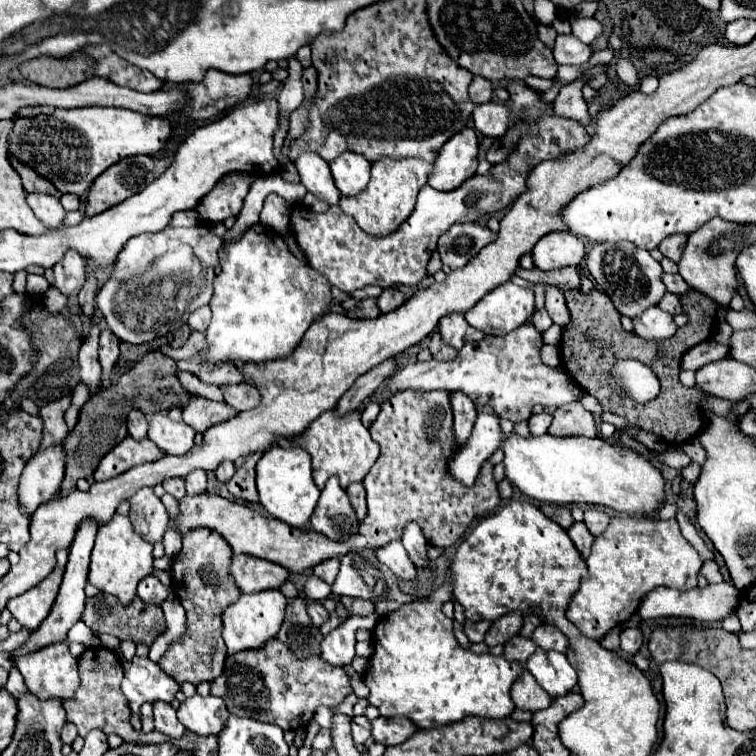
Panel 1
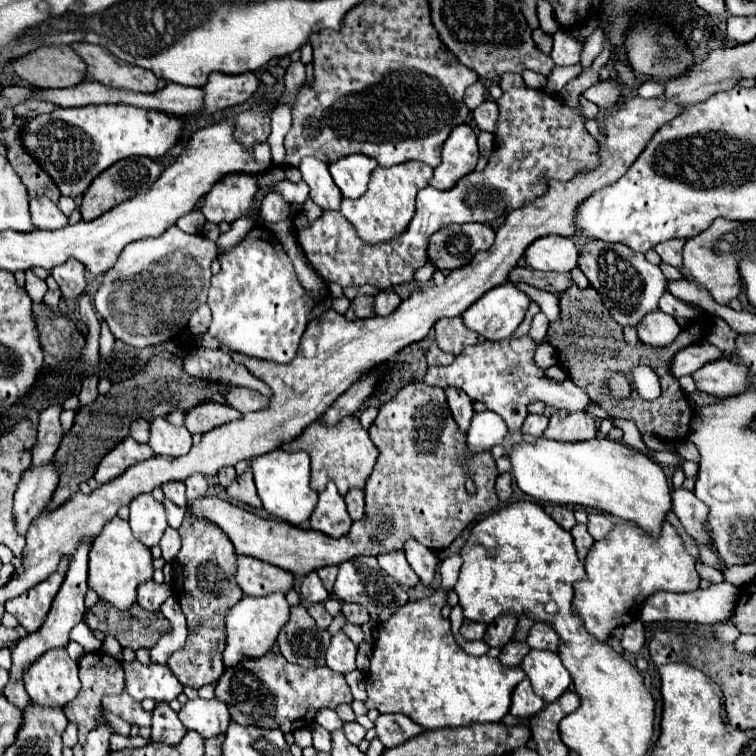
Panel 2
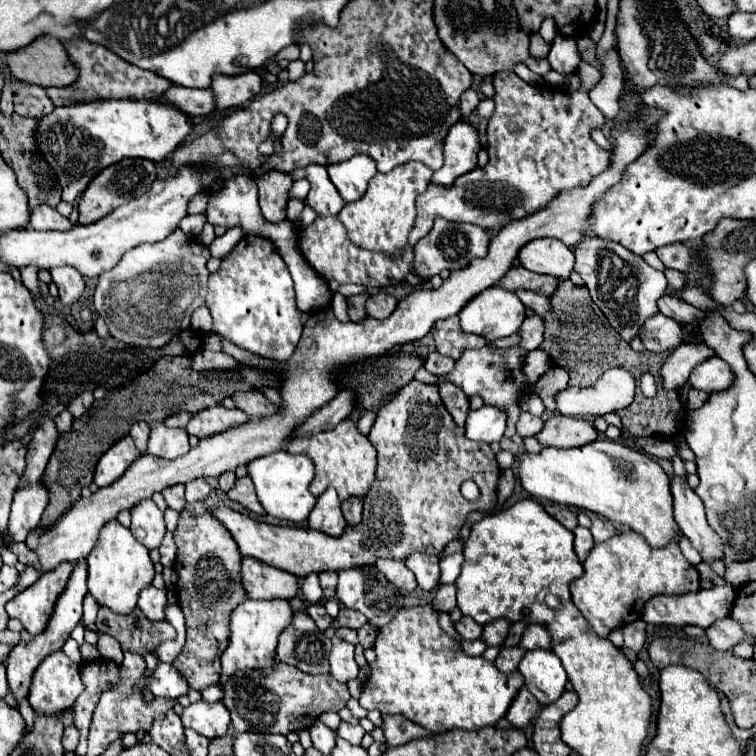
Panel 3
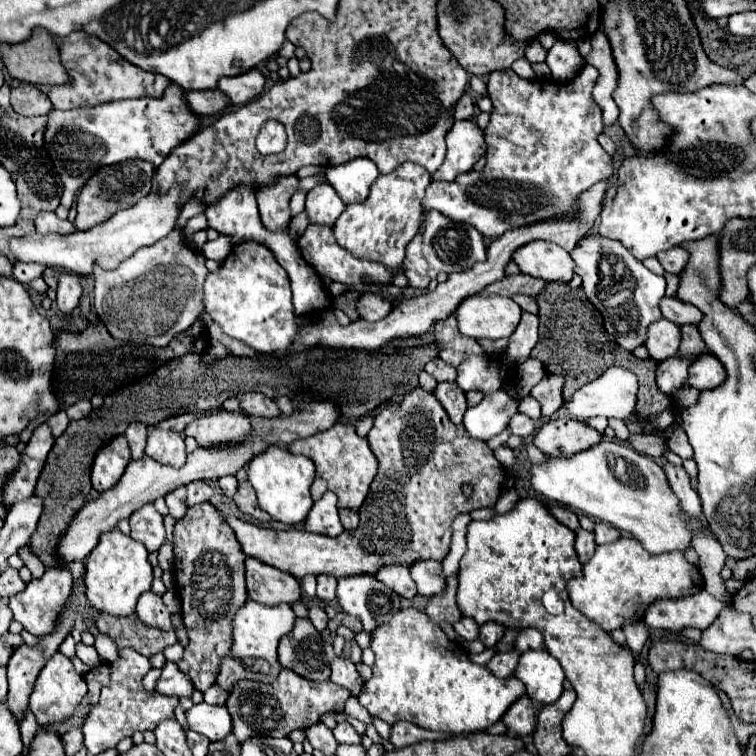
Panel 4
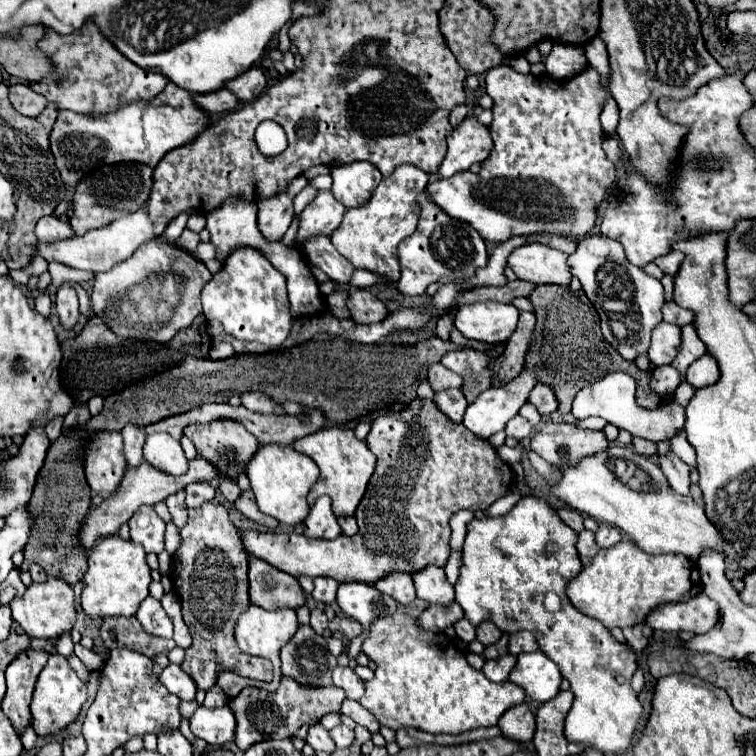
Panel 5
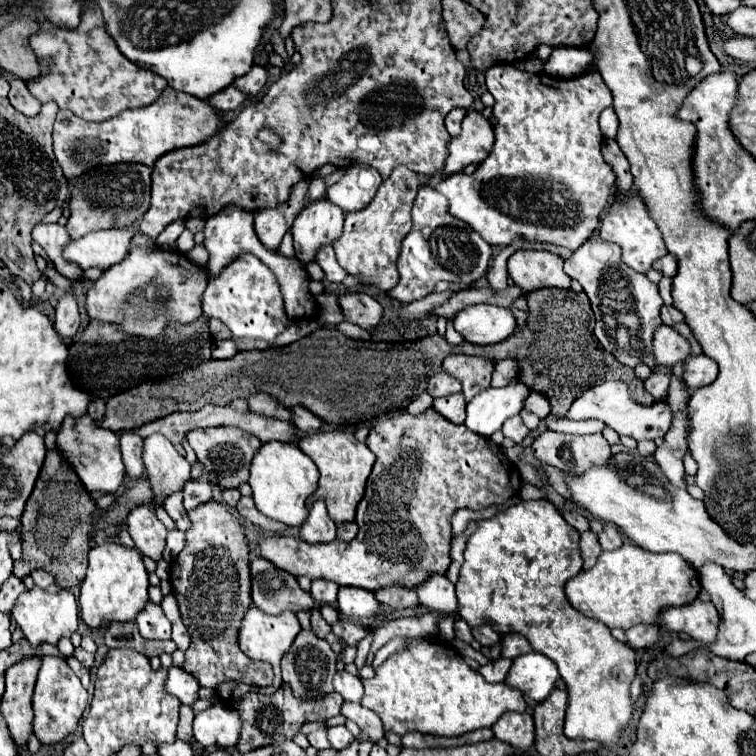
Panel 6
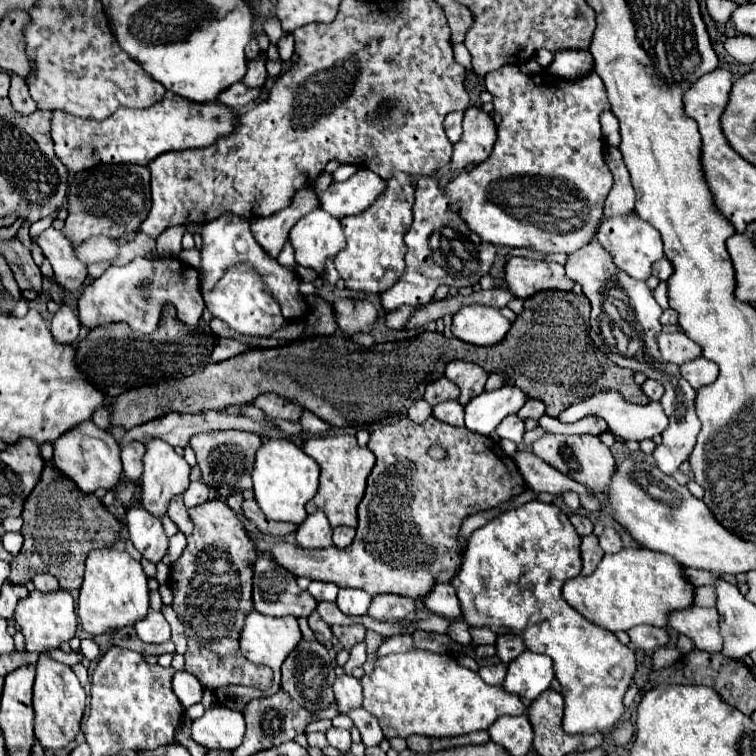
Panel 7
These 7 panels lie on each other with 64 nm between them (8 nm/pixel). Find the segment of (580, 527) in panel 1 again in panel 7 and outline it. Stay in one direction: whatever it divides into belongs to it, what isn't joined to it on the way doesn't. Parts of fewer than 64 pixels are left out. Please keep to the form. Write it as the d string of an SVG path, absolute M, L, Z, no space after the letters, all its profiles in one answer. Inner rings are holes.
M594 534L584 536L580 550L582 550L582 560L584 560L582 574L590 574L598 566L598 562L602 560L602 556L604 556L604 550L598 544L598 536L594 536Z

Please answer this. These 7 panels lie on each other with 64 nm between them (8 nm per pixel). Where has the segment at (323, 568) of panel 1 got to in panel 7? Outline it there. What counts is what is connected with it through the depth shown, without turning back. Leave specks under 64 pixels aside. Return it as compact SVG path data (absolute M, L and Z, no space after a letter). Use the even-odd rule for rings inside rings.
M314 580L314 582L310 582L308 592L310 592L318 602L322 602L322 600L326 600L326 602L336 602L338 586L336 586L336 584L330 584L330 582Z

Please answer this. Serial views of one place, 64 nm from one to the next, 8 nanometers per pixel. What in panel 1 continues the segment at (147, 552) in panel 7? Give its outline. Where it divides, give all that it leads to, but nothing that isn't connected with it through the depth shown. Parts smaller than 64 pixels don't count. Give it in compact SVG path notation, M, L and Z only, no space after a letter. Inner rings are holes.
M144 486L130 498L130 520L148 542L162 540L168 528L168 512L152 488Z

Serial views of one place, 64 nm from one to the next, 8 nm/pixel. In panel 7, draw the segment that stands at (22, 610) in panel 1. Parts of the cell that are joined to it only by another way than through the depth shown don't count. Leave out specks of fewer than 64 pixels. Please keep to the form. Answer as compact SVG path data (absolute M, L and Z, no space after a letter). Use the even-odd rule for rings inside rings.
M54 590L54 592L30 592L26 598L22 598L16 606L14 612L14 620L20 626L20 632L26 638L26 650L28 652L48 652L50 648L58 648L60 642L70 640L76 632L76 606L74 606L74 598L70 596L70 592L66 590Z

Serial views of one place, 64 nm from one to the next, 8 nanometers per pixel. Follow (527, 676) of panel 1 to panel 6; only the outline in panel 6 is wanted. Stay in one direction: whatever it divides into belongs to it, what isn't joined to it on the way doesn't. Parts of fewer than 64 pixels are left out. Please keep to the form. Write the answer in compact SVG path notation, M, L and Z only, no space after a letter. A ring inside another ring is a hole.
M506 712L492 730L498 740L510 742L514 748L526 750L534 742L534 720L528 712Z

